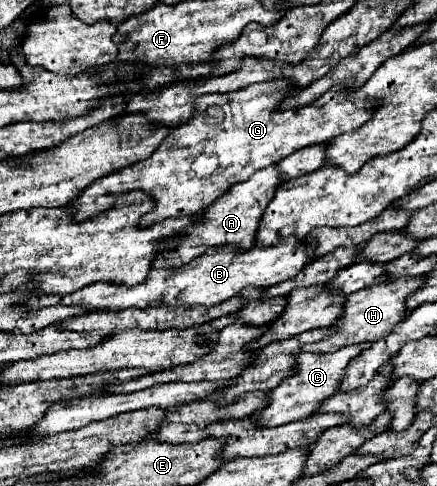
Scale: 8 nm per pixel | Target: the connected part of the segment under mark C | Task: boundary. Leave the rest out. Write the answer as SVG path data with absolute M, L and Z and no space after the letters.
M362 343L358 347L342 347L336 353L302 353L302 355L298 355L298 367L296 367L294 375L290 375L276 389L272 389L272 395L270 395L272 405L254 413L250 419L258 421L266 427L278 427L282 423L292 423L292 421L314 415L318 411L318 407L322 405L322 401L326 401L330 395L334 395L338 391L338 383L344 375L346 363L350 363L350 359L360 355L366 347L370 347L370 343Z

